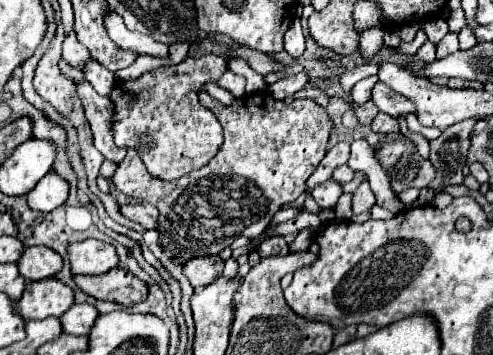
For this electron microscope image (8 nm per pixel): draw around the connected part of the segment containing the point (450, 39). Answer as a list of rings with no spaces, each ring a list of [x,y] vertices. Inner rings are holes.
[[[448,32],[439,43],[437,43],[437,57],[443,59],[451,53],[455,53],[459,50],[458,35],[456,33]]]

